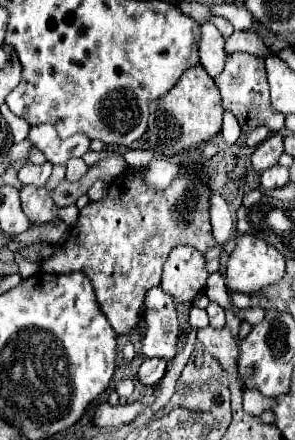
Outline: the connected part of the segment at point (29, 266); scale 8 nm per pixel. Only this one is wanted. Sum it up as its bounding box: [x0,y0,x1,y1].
[14,251,38,279]

